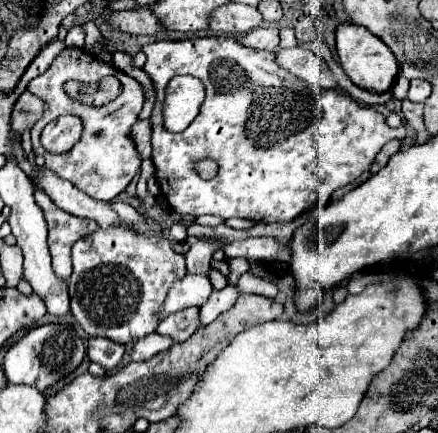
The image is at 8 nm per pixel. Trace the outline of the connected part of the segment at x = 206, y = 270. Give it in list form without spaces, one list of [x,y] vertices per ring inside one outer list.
[[[220,240],[220,242],[196,242],[192,244],[192,248],[186,254],[186,270],[190,274],[210,274],[212,266],[212,258],[218,250],[222,250],[228,242]]]

